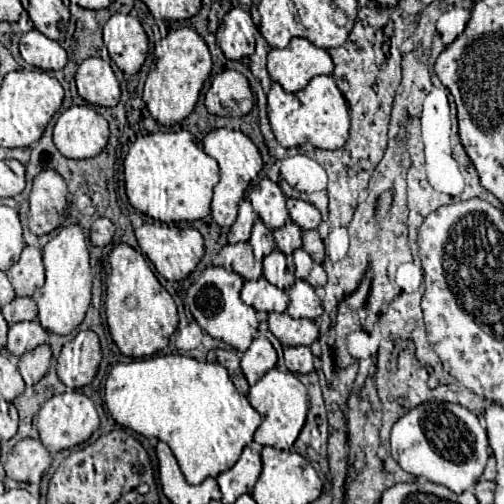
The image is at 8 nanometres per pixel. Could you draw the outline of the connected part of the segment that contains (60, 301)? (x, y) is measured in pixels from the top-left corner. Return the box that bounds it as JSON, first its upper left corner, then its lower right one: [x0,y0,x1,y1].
[33,224,92,334]

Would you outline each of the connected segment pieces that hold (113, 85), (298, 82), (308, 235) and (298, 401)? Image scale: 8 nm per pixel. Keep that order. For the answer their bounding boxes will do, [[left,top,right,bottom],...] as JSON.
[[76,56,120,106],[268,38,332,92],[302,230,324,262],[248,368,308,450]]

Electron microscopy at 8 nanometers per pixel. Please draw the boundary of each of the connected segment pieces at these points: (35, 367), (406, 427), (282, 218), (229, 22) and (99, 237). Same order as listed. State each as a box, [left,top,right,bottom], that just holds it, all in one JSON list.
[[18,344,52,386],[390,404,488,494],[250,178,290,230],[216,8,256,60],[90,218,114,246]]

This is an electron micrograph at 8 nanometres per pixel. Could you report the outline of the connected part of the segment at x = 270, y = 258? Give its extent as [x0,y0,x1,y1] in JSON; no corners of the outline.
[264,250,294,288]

